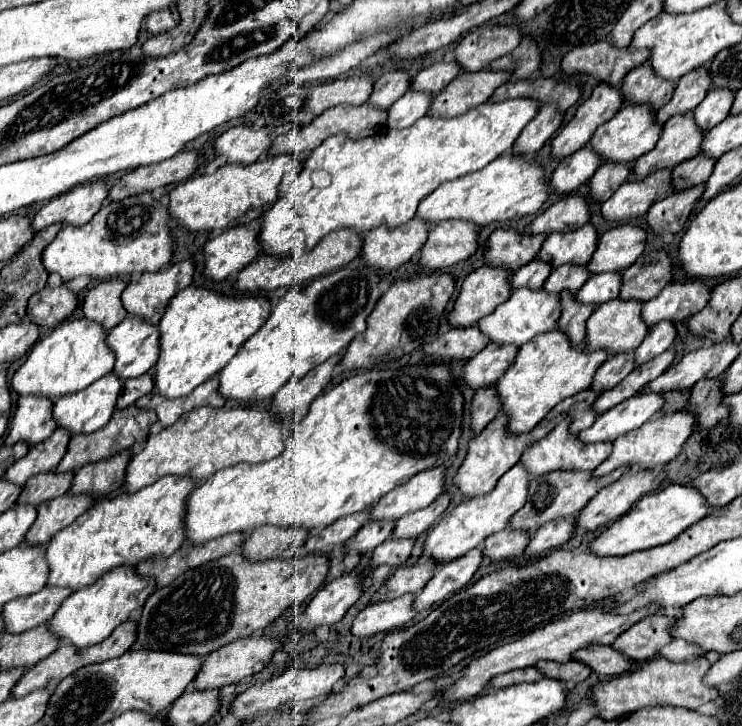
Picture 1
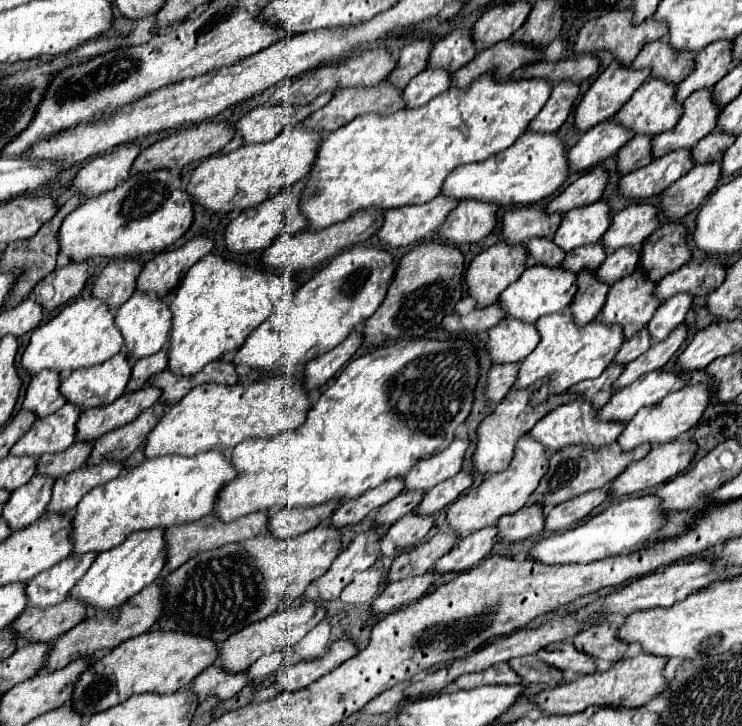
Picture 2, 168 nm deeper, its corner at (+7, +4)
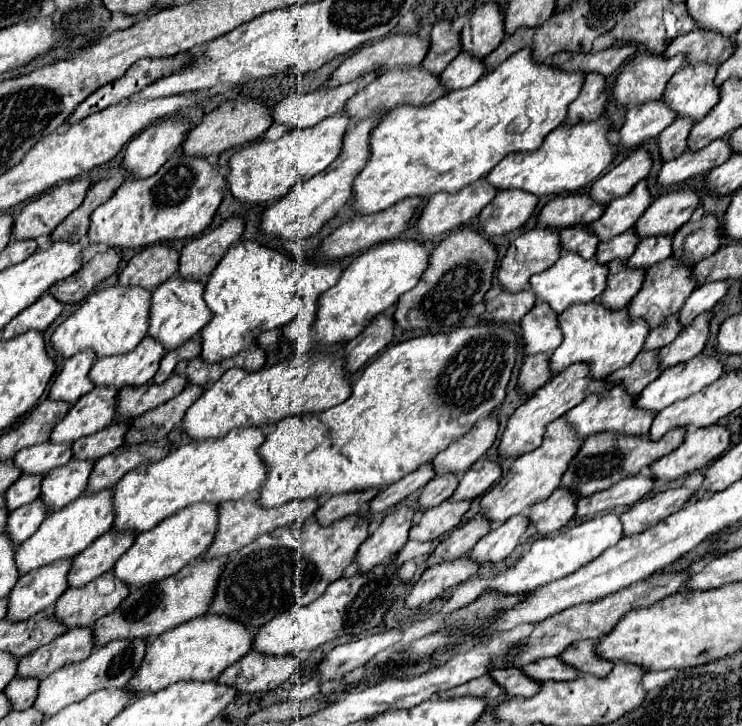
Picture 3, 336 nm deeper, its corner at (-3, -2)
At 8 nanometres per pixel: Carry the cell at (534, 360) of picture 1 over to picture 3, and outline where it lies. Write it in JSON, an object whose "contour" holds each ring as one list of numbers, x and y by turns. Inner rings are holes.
{"contour":[[600,301,592,303,574,303,560,317,560,329,564,333,562,345,552,353,552,371,560,373,572,363,590,363,590,375,594,379,604,379,616,369,622,369,634,361,642,351,644,341,650,333,646,319,632,319,628,307,608,309]]}

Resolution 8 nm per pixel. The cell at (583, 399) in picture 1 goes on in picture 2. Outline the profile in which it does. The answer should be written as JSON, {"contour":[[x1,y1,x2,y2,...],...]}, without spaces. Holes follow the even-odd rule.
{"contour":[[610,365,598,379,588,379,588,381,582,381,574,387,570,387,568,391,570,393,578,393,582,395,586,401,590,401,590,405,594,409,600,409,608,403,608,399,612,397,614,389,612,389,612,383,618,379,618,375,622,373,622,365]]}

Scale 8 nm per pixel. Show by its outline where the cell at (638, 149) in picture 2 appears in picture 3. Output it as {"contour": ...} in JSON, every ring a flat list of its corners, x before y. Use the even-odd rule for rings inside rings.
{"contour":[[676,119,670,127,666,127,658,139,658,145,660,145,660,151,662,151,662,159,664,161,670,161,678,155,682,155,686,151,686,141,688,141,688,135,694,127,694,121,692,119]]}

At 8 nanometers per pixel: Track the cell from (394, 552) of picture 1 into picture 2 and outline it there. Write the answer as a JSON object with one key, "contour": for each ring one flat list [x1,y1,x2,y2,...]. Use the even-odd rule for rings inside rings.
{"contour":[[408,513,386,531,386,537,396,543,396,549,408,549,424,539,424,535,432,527,432,521,432,517,418,519,416,513]]}

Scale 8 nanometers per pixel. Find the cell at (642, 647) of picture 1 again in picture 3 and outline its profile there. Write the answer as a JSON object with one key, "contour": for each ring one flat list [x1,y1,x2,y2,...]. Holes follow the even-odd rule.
{"contour":[[590,639,572,643,568,649,560,653,560,659,566,665,578,669,580,673,590,673,594,677,606,677,614,667,612,661,604,661,596,655,596,641]]}

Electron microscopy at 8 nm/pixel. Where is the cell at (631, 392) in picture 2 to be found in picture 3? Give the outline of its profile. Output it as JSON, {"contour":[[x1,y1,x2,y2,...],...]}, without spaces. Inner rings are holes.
{"contour":[[694,357,662,371,660,379,650,383,638,397,638,407,650,411,662,411,668,405,686,399,724,373,726,361,722,357]]}

